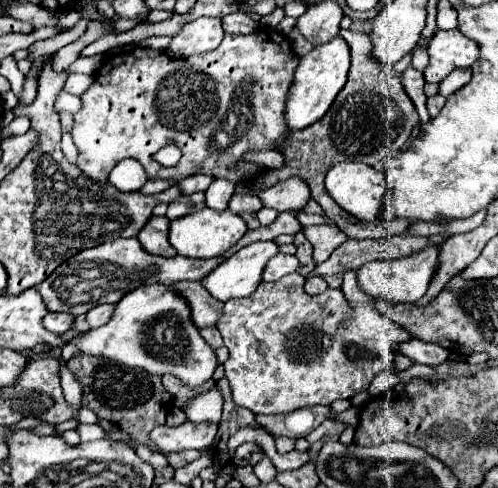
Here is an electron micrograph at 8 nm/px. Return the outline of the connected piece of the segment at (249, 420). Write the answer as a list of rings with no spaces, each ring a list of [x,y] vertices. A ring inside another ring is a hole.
[[[219,380],[217,388],[223,390],[223,420],[219,424],[215,446],[211,450],[223,452],[223,446],[227,446],[227,440],[231,438],[231,434],[235,434],[235,430],[239,430],[241,426],[259,426],[259,424],[255,422],[255,414],[231,402],[231,388],[227,380]]]

